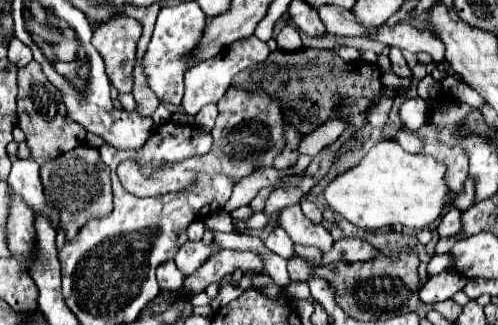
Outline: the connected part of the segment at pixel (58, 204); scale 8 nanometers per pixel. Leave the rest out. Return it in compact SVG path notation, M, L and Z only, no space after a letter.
M77 146L65 154L61 154L55 160L49 160L41 166L41 180L45 186L45 196L51 208L55 208L61 214L61 228L67 232L67 238L71 240L81 226L91 216L107 216L113 210L113 196L111 196L111 184L109 184L109 168L99 158L99 150L89 146Z

